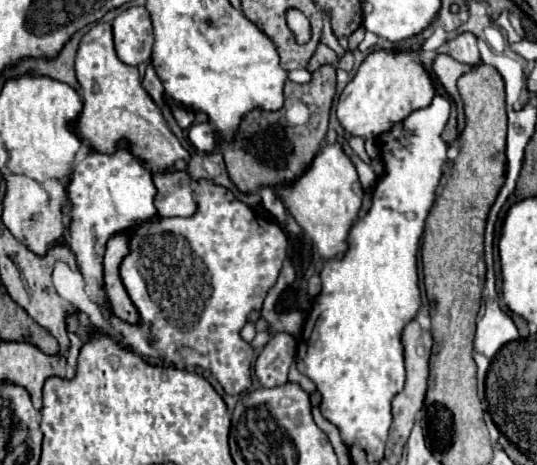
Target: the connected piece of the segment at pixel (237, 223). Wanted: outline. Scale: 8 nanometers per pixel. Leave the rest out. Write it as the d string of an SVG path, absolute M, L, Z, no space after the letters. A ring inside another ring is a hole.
M120 140L116 144L114 154L90 152L78 162L72 170L70 180L70 236L68 246L76 256L78 268L84 276L86 294L92 302L96 302L106 314L108 322L126 338L128 346L140 356L160 358L164 362L172 362L178 368L196 366L208 370L224 388L226 394L242 394L252 384L252 362L254 348L250 342L244 342L240 330L246 324L246 318L252 310L262 308L262 302L268 290L276 284L276 278L282 270L282 262L286 258L286 234L276 222L268 222L256 212L252 212L246 204L234 200L232 192L216 186L208 180L194 182L194 196L198 210L190 218L158 218L154 208L156 186L152 182L152 172L136 160L130 152L130 142ZM120 232L130 232L130 252L124 256L120 264L120 278L124 288L130 294L132 304L140 314L140 324L132 326L120 318L110 316L108 298L104 292L104 244Z

